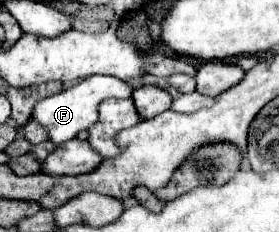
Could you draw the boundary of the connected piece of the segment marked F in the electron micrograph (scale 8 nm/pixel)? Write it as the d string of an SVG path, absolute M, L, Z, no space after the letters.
M91 76L91 78L85 78L83 82L67 88L67 90L59 92L59 94L41 98L35 104L31 118L37 120L47 130L47 136L53 144L63 144L63 142L75 138L77 132L87 130L89 126L93 126L97 122L97 106L101 100L113 98L113 96L115 98L131 98L131 92L133 92L133 88L127 82L121 82L119 78Z

